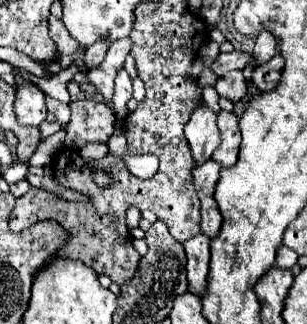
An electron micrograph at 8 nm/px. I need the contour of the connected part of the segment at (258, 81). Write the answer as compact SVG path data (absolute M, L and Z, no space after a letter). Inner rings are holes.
M267 63L265 65L257 65L249 71L249 77L253 81L253 85L259 89L259 91L271 91L279 79L267 79Z

